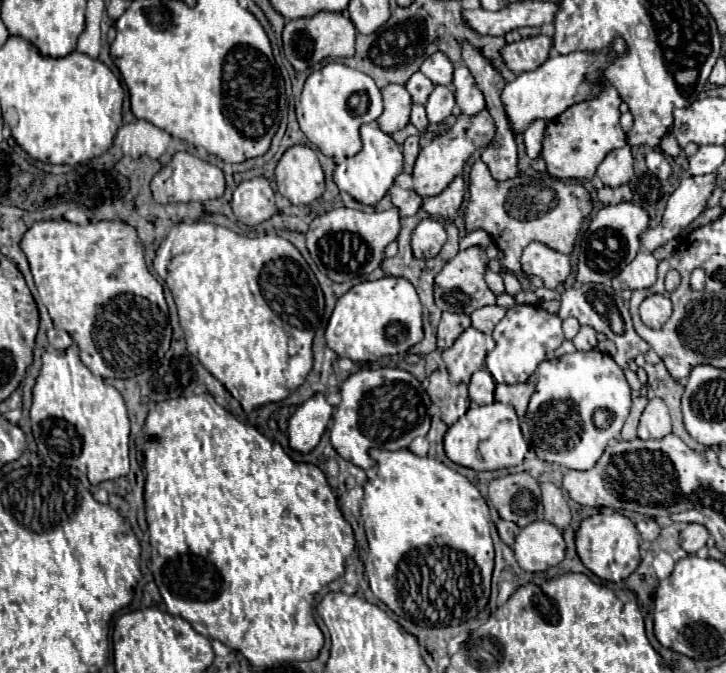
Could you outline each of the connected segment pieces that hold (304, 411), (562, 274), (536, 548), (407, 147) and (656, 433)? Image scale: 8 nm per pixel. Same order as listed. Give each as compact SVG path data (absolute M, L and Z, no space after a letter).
M324 394L310 396L288 420L290 448L302 454L316 448L330 418L332 418L332 406L326 402Z
M532 242L524 250L520 262L524 272L538 276L544 282L544 286L552 290L564 284L564 280L570 276L572 270L570 258L566 254L560 254L540 242Z
M532 522L520 530L514 544L514 554L522 570L542 572L564 560L566 544L562 530L550 522Z
M410 136L410 138L406 138L406 142L404 142L402 148L404 148L404 172L412 174L412 166L414 166L414 162L416 162L418 152L420 152L418 136Z
M652 398L648 406L642 412L640 426L638 426L638 438L650 440L650 438L664 438L672 432L670 414L666 404L660 398Z

